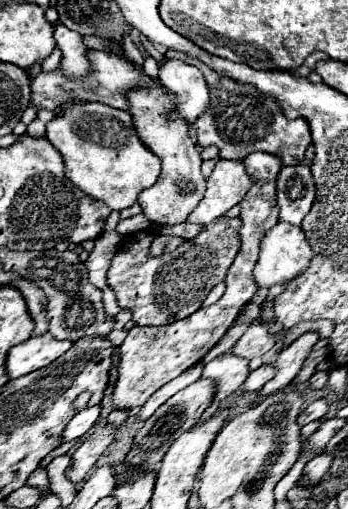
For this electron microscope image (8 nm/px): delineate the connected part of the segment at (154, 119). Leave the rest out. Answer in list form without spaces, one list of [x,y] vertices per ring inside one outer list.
[[[153,80],[153,84],[157,84],[157,88],[137,88],[137,92],[129,92],[127,112],[133,116],[137,136],[161,160],[161,174],[157,182],[143,190],[137,202],[151,222],[173,226],[185,222],[205,194],[205,178],[201,174],[203,160],[193,136],[193,124],[185,124],[185,120],[177,116],[177,100],[173,94],[161,86],[159,80]]]

